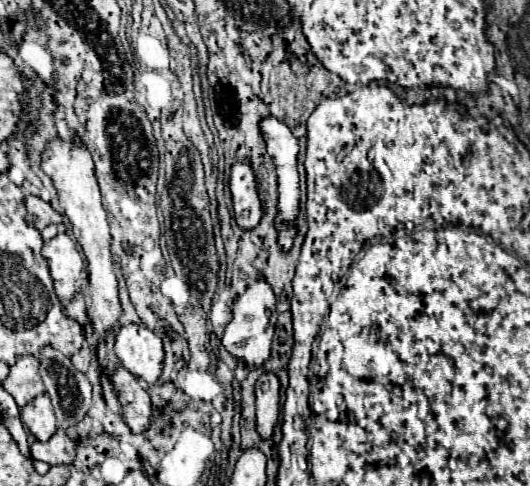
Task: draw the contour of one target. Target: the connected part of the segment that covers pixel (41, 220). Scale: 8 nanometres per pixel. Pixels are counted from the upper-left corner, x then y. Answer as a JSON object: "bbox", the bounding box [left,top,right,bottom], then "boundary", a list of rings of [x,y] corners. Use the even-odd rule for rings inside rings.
{"bbox":[26,196,62,230],"boundary":[[[26,196],[26,222],[34,226],[36,230],[46,228],[48,224],[60,224],[62,216],[44,200],[38,196]]]}

